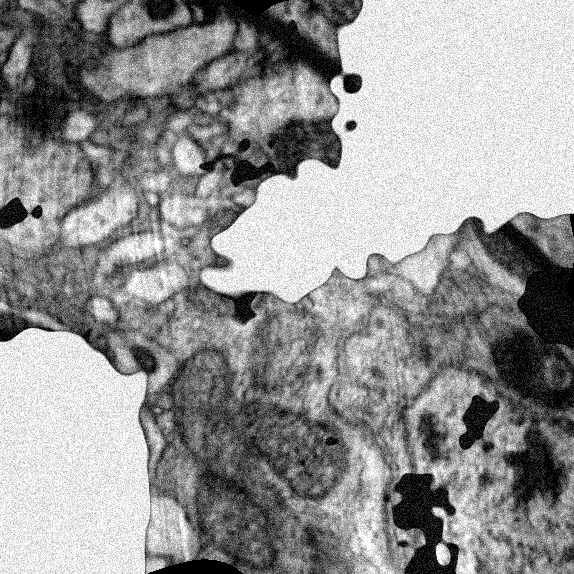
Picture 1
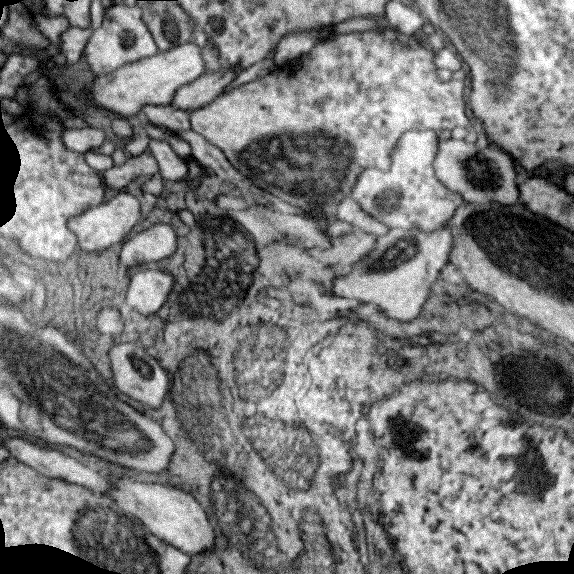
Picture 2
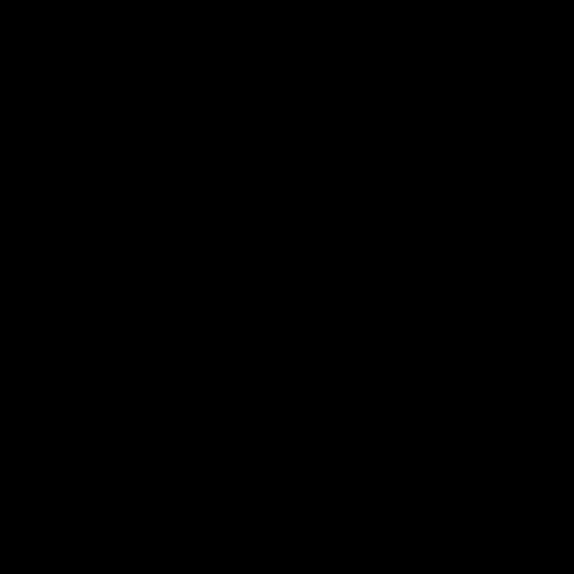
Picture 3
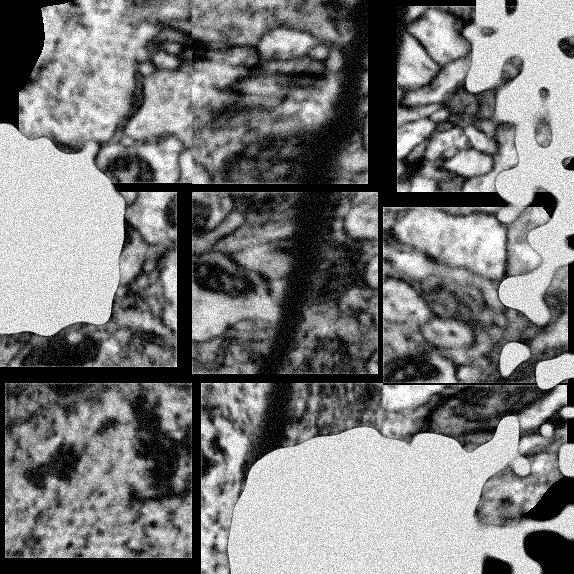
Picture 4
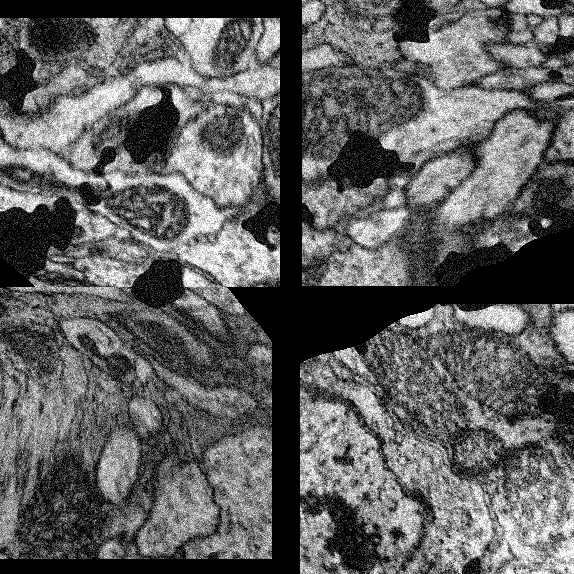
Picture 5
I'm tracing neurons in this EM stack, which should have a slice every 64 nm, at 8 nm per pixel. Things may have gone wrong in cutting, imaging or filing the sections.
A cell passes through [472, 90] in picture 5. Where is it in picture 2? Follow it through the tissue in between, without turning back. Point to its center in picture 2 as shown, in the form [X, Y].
[353, 92]

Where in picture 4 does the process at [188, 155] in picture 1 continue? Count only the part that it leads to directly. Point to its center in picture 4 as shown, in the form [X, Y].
[402, 139]

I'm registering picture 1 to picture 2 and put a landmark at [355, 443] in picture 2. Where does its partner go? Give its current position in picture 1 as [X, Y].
[389, 447]

